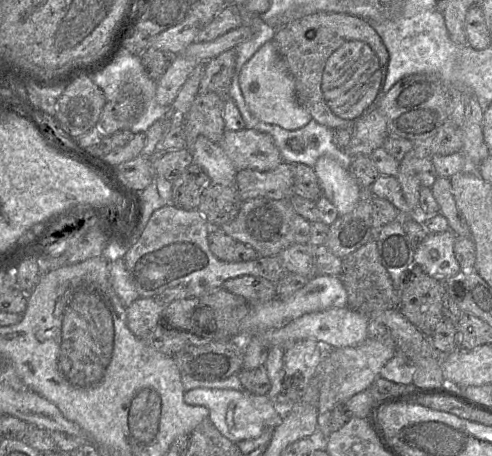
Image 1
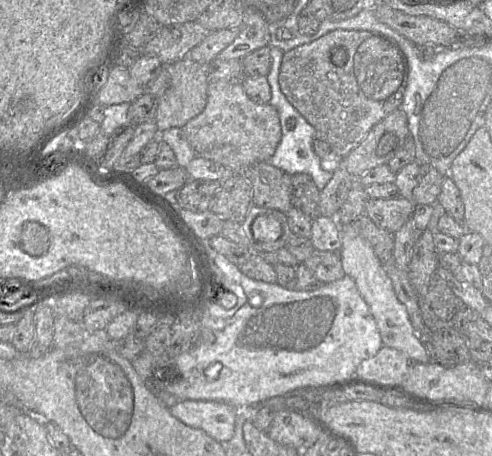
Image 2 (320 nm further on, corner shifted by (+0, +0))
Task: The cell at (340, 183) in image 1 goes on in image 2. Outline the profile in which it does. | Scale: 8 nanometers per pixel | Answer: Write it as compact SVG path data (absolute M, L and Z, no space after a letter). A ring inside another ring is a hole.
M354 224L340 225L341 247L338 251L345 275L351 277L366 302L380 332L383 345L401 351L411 363L429 363L431 361L422 336L413 327L405 306L396 296L392 281L389 278L383 263L375 254L370 243L363 238Z

